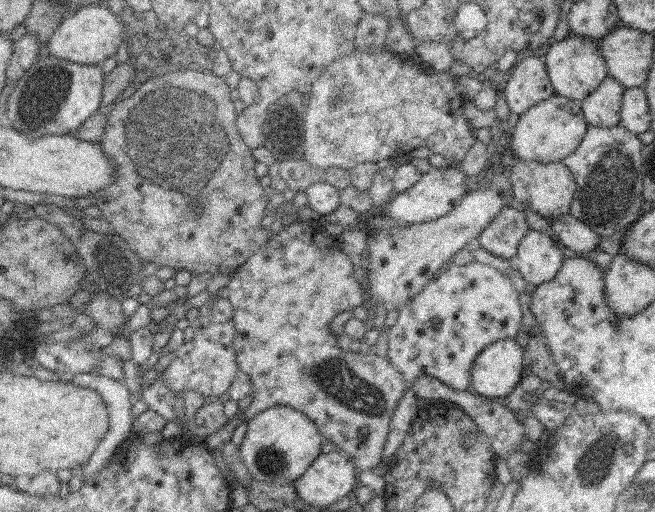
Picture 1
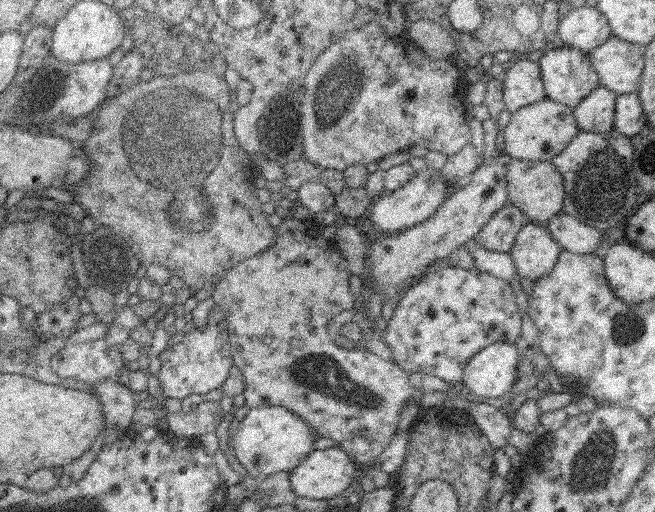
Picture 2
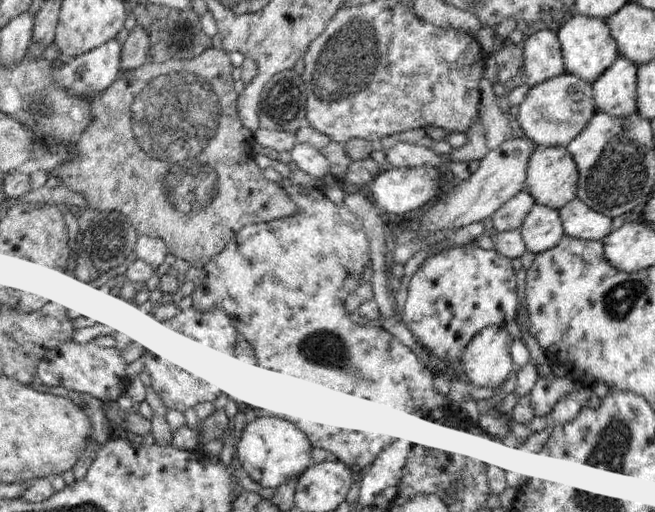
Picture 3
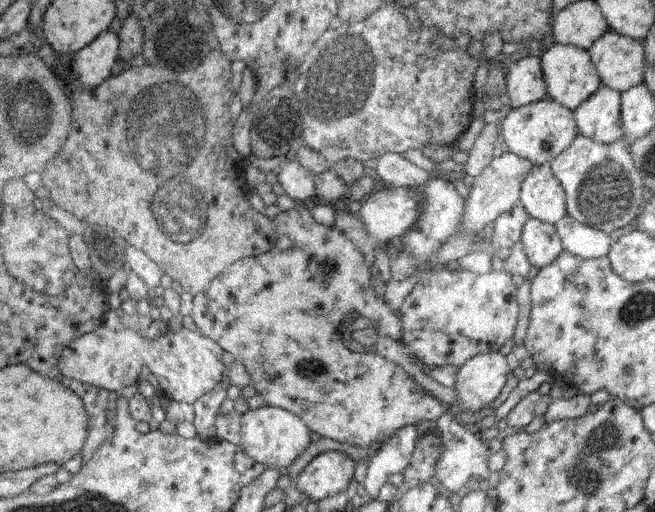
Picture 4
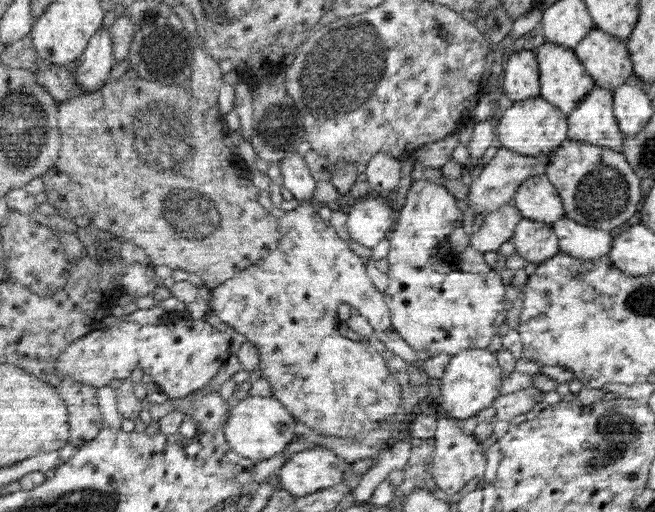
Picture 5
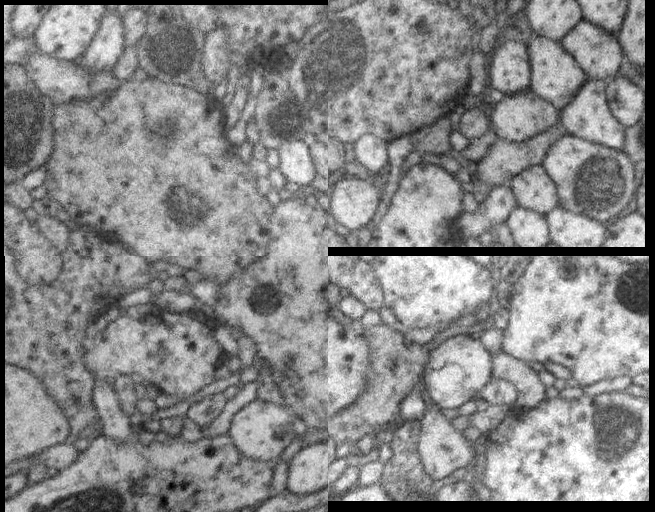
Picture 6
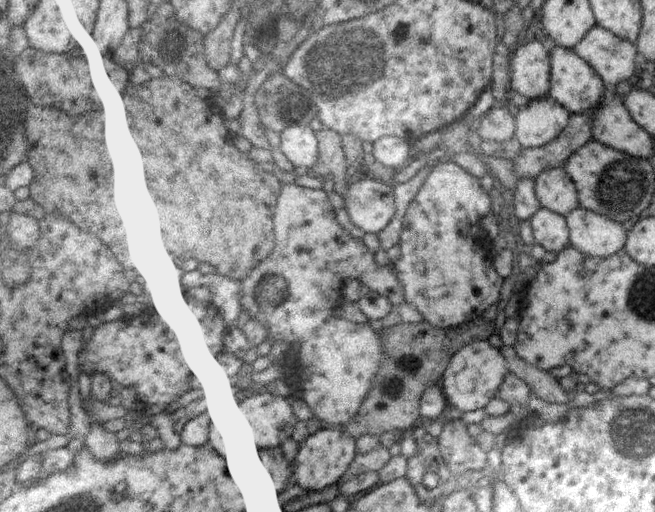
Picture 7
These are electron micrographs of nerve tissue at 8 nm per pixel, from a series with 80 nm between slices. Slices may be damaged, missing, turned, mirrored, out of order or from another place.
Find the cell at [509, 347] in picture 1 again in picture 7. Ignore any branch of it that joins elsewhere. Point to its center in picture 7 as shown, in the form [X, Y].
[475, 375]

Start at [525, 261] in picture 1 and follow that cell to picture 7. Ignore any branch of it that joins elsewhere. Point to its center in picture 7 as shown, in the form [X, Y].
[551, 230]

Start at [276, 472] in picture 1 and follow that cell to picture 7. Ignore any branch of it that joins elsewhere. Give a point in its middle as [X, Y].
[264, 420]

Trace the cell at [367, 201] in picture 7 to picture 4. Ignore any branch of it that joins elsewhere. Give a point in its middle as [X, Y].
[388, 213]

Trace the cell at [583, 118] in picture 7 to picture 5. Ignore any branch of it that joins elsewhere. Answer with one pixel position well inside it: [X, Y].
[497, 185]

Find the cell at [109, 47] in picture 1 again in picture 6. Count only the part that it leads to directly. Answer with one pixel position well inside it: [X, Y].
[70, 24]

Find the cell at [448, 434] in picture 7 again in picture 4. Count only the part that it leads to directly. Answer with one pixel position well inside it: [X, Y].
[465, 455]

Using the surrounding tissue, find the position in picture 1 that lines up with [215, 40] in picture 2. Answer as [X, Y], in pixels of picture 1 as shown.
[213, 37]

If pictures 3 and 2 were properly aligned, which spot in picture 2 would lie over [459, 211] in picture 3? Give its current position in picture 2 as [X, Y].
[445, 230]

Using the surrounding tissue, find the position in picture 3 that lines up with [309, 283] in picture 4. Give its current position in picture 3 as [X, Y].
[319, 250]

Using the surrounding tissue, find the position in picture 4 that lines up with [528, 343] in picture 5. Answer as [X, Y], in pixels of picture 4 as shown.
[531, 347]

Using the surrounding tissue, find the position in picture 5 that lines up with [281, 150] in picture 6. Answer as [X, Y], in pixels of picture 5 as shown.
[277, 156]

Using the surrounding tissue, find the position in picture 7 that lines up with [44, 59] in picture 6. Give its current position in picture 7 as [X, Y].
[34, 58]

